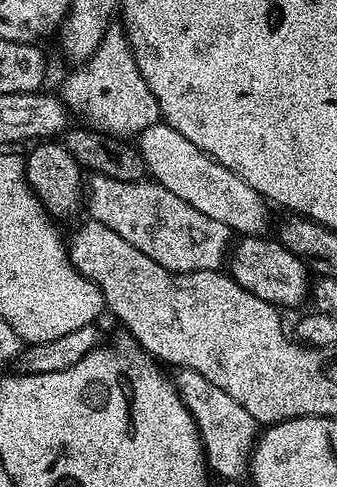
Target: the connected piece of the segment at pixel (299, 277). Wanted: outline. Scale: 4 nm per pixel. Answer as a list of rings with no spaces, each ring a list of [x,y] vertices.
[[[270,235],[239,236],[228,253],[228,272],[244,291],[283,310],[296,308],[312,289],[312,274],[305,263]]]

